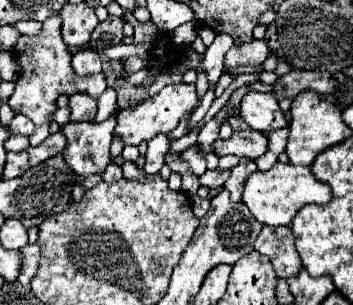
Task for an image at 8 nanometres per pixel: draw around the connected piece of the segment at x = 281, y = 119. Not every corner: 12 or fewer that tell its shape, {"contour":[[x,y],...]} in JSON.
{"contour":[[247,92],[241,118],[269,134],[287,124],[273,94]]}

